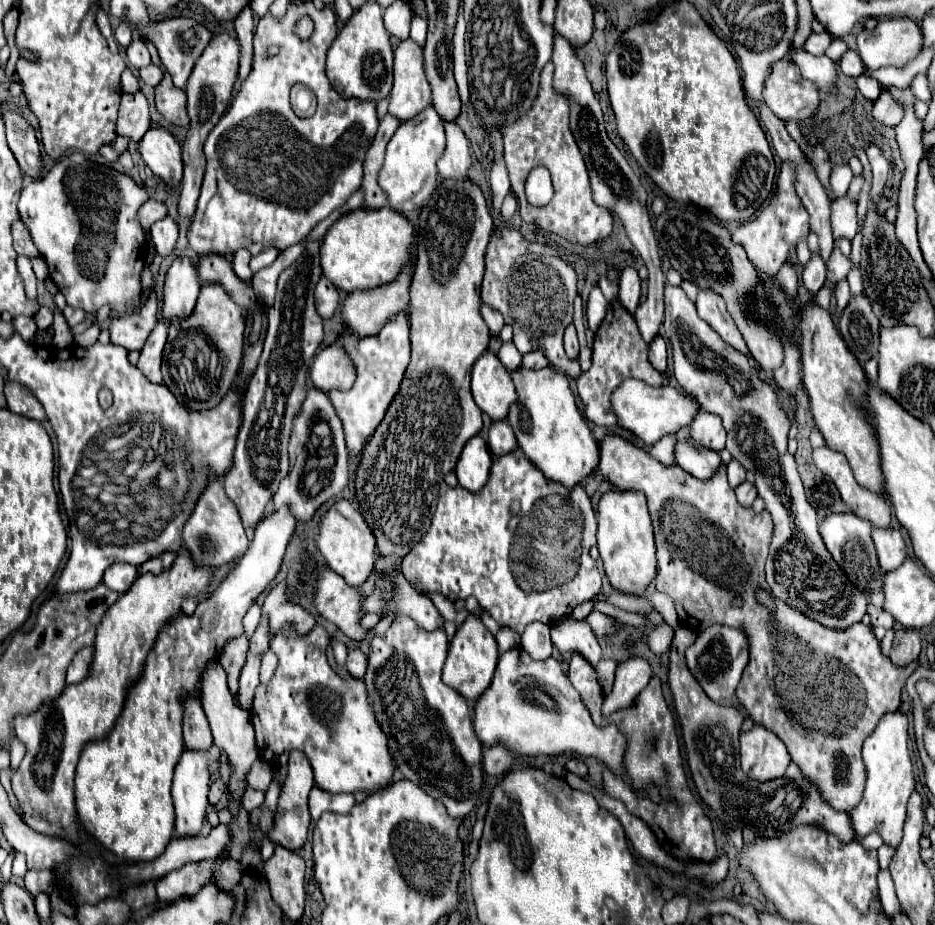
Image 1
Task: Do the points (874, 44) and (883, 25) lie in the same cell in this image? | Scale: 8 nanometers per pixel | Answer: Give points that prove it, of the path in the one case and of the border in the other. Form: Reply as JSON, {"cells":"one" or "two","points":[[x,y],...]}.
{"cells":"one","points":[[886,37]]}

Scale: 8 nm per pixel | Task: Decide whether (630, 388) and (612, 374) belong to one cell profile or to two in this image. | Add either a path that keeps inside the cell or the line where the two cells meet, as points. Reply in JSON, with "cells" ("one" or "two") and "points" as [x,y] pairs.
{"cells":"two","points":[[611,408],[610,394],[626,378],[637,378],[650,386],[658,387]]}

